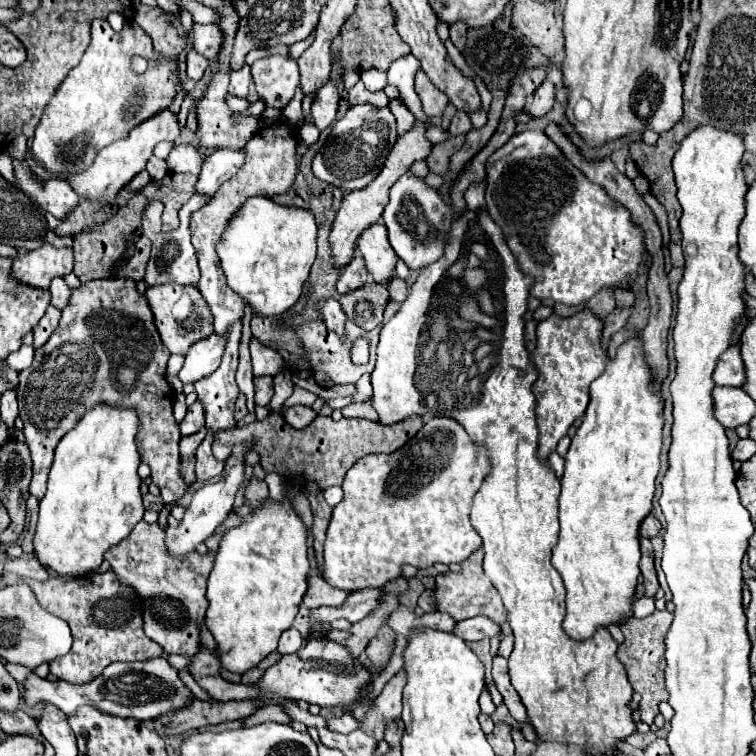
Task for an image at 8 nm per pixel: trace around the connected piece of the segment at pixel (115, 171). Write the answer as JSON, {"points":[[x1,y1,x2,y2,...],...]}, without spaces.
{"points":[[169,108,161,110,159,114,147,118,145,122,141,122,139,126,135,126,125,138,119,138,115,142,111,142,109,146,105,146,93,160,91,168,87,168,87,172,79,174,79,176,71,176,69,184,83,196,89,200,103,200,103,202,113,202,115,194,119,188,123,188,135,174,139,174,141,170,145,170,145,162,151,158,153,148,159,142,171,142,175,144,181,138,181,126,179,126,179,116,175,112,171,112]]}

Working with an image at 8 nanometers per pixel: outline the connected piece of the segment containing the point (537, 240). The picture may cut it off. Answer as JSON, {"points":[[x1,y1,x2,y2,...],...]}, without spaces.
{"points":[[523,130,487,160,485,200,491,218,501,226,523,272,535,278,531,296,539,300,551,298,565,306,581,306,603,288,615,288,623,280,629,280,629,286,633,286,639,278,645,252,645,230,633,222,631,212,623,204,609,198,601,184,591,182,579,172,545,132]]}

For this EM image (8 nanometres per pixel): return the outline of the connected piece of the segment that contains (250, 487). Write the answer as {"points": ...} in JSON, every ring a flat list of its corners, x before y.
{"points":[[251,478,245,486,245,498,251,500,251,502,261,502,269,496,269,490,267,490,267,482,265,480,259,480,259,478]]}

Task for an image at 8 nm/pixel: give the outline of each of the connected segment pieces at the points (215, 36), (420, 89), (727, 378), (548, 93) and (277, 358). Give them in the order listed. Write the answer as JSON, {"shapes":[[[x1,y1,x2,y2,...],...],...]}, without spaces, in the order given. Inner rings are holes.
{"shapes":[[[207,24,207,26,193,26,193,48,203,54,205,58,213,60,219,52,219,28,215,28,215,24]],[[421,70,415,74,415,90,421,98,423,112,427,116,441,116,443,114,443,110,447,106,447,96,435,84,431,84,431,80]],[[733,344,719,360,719,366,713,372,717,386,743,386,745,384,745,364,741,358,741,346]],[[543,82,535,92,533,92,533,104,527,106,527,112,535,118,545,116,555,104,555,86,549,82]],[[254,336,250,339,249,349,255,377,275,376,285,368,282,356,277,351,261,344]]]}

